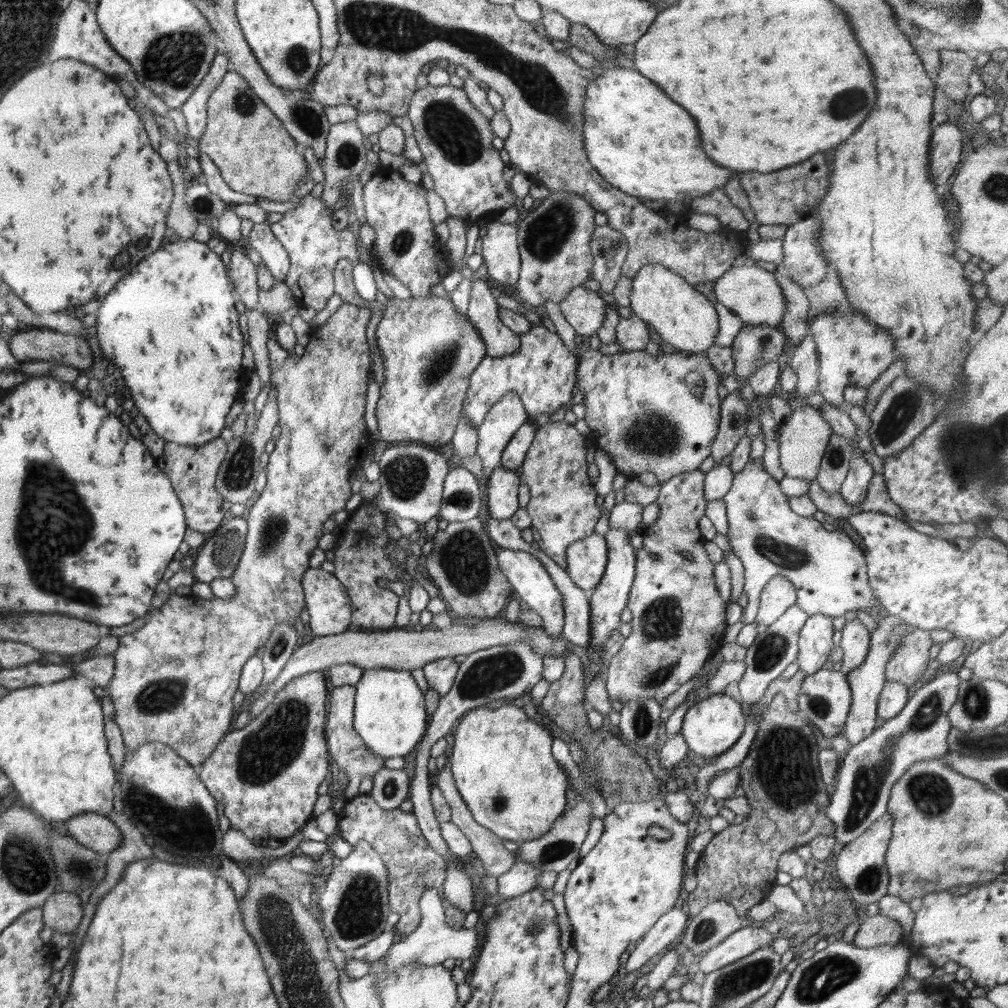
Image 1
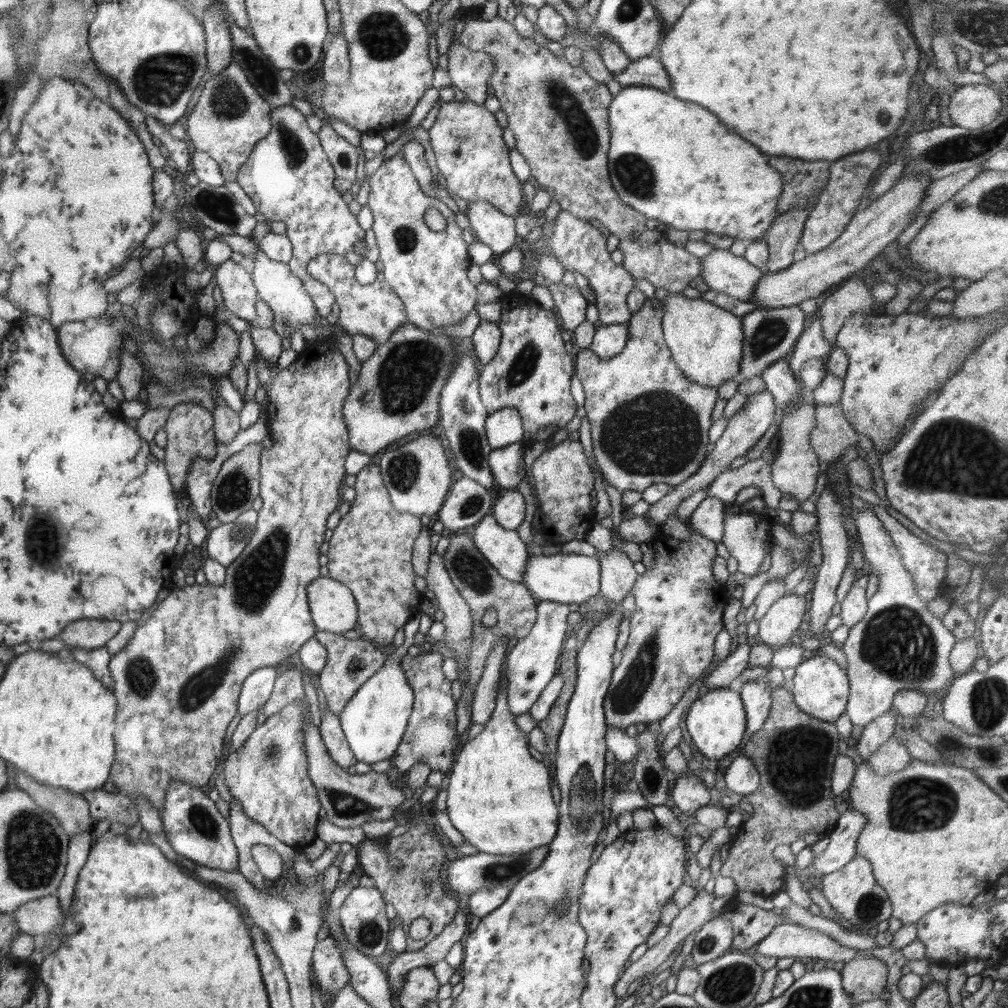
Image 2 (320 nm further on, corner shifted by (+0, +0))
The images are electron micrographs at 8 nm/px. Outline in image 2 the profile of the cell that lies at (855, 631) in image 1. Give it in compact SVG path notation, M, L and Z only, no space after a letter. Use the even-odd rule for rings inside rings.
M865 572L860 574L858 579L853 581L853 585L840 604L841 610L838 613L844 626L848 626L848 628L852 628L854 623L862 620L866 614L867 602L869 601L866 596L867 579L868 576Z

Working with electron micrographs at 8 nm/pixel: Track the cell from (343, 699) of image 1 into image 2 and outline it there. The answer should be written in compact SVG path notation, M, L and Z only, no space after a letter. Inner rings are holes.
M317 630L315 636L322 647L326 649L327 661L324 668L318 676L320 688L324 692L328 708L339 716L344 710L346 703L354 696L354 693L366 682L371 676L376 674L377 670L384 664L386 652L381 650L376 643L368 641L366 638L348 639L343 633L331 633Z

